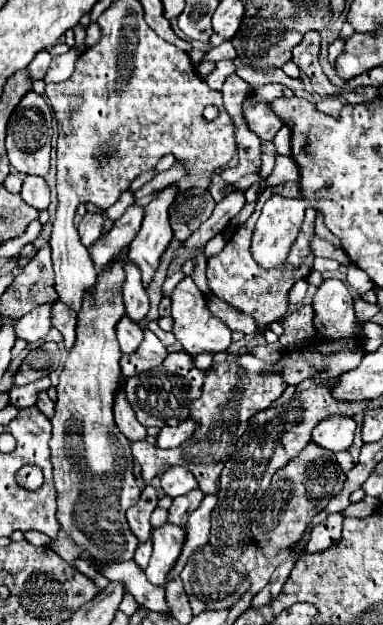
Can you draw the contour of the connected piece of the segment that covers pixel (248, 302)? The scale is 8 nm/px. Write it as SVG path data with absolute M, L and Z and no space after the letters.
M267 187L258 195L256 201L256 211L252 213L252 217L248 217L248 221L244 225L238 225L230 239L226 241L224 249L216 255L208 259L208 271L206 271L206 279L208 279L208 287L210 291L226 301L228 305L232 305L236 311L246 313L250 317L254 317L256 325L258 325L258 333L262 333L266 329L266 325L270 325L272 321L280 321L286 311L288 311L288 291L298 279L308 277L308 273L312 271L312 263L314 263L314 251L310 247L312 237L314 235L314 222L316 221L316 211L312 207L306 209L306 217L302 223L302 231L299 232L298 239L290 251L290 259L286 261L286 265L282 269L274 269L274 271L264 271L262 267L256 265L256 261L250 255L250 239L252 239L252 229L254 223L260 215L264 203L271 197L274 190Z

